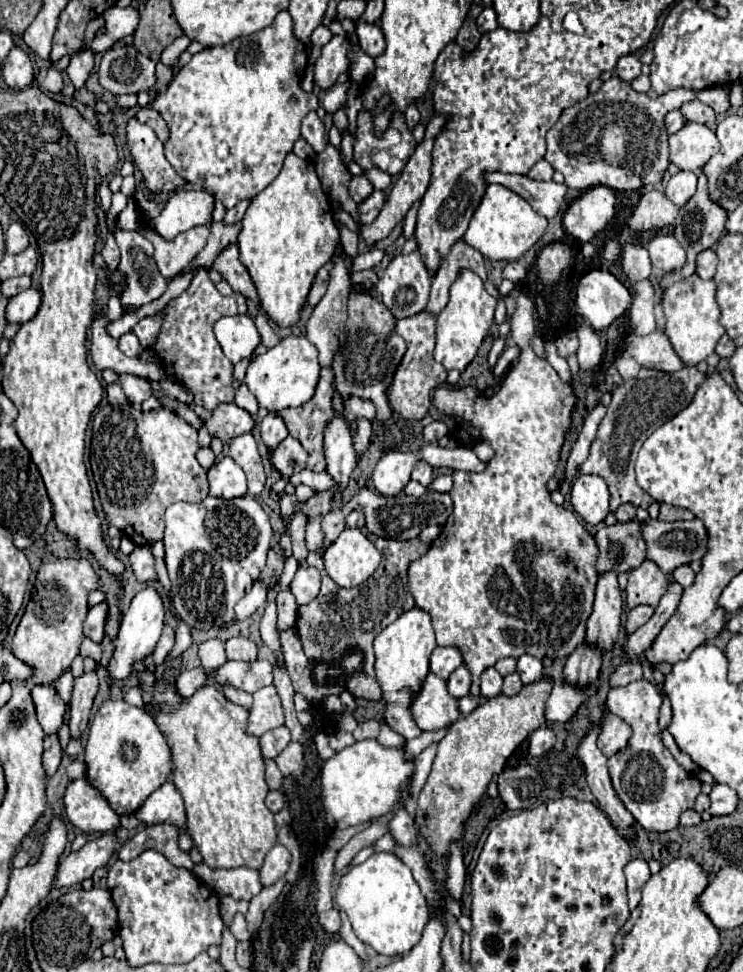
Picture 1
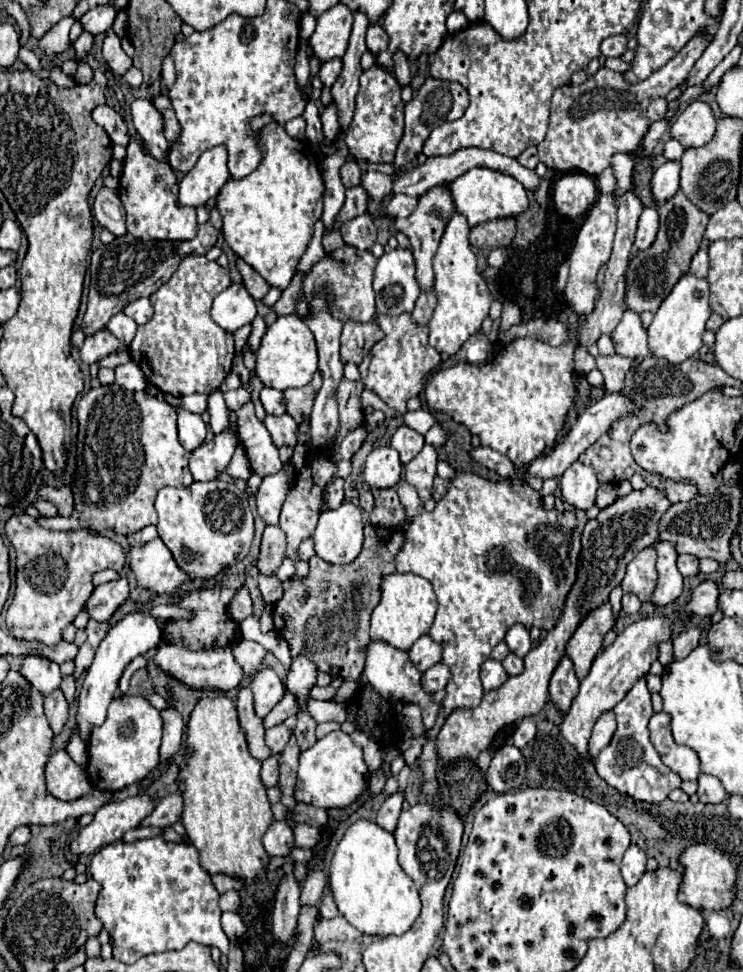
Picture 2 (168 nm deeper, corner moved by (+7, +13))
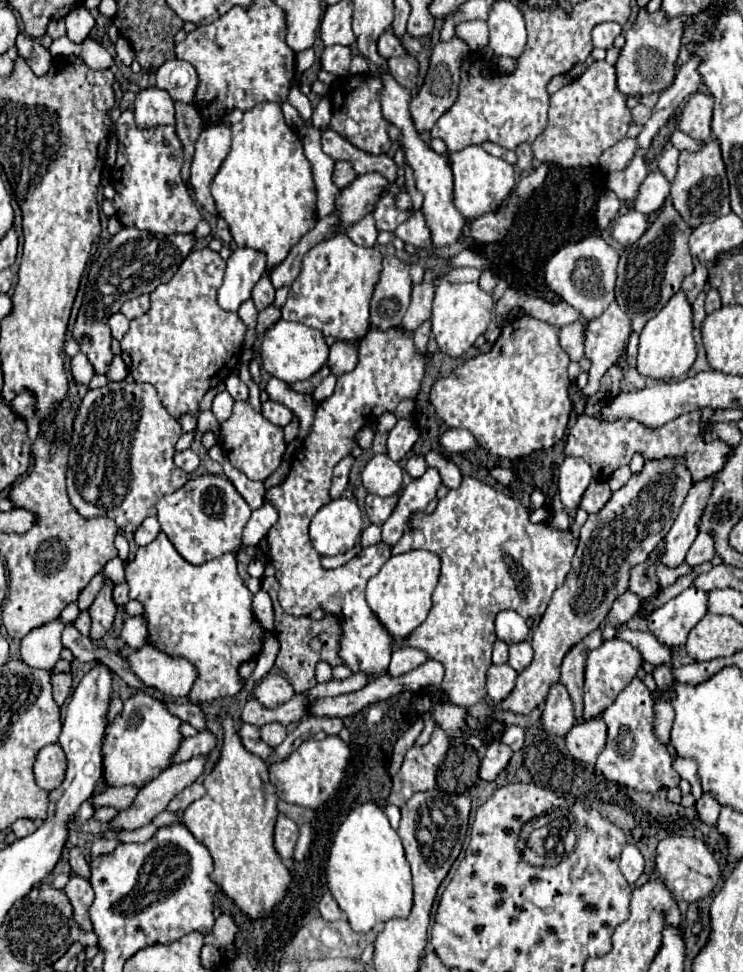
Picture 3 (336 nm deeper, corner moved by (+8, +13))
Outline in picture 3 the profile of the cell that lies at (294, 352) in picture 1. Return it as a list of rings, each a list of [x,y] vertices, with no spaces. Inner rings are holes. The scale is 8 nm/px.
[[[278,320],[272,328],[266,330],[262,338],[262,366],[270,376],[294,384],[298,380],[312,378],[328,362],[328,344],[320,330],[308,328],[302,322]]]

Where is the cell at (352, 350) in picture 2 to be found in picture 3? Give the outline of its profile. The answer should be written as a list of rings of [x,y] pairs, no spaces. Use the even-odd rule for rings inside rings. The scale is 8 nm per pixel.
[[[336,342],[334,346],[330,346],[330,358],[328,358],[328,368],[334,376],[340,376],[344,372],[350,372],[358,362],[358,348],[344,344],[344,342]]]

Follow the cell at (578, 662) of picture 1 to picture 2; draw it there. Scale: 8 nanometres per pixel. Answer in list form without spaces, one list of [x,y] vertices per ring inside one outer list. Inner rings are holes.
[[[563,656],[563,660],[559,662],[559,666],[551,676],[551,684],[549,684],[551,700],[557,704],[559,710],[567,712],[577,690],[579,690],[579,678],[575,674],[573,662],[569,656]]]

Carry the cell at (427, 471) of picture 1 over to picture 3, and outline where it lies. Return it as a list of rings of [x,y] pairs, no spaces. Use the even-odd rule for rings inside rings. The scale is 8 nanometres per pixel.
[[[398,420],[398,424],[388,432],[388,456],[400,462],[416,444],[418,428],[412,420]]]

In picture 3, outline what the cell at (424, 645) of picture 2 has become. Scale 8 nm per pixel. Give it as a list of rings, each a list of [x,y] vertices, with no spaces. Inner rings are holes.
[[[400,648],[398,652],[392,654],[390,666],[388,666],[388,676],[402,676],[408,674],[410,670],[418,668],[428,660],[426,652],[418,652],[416,648]]]

